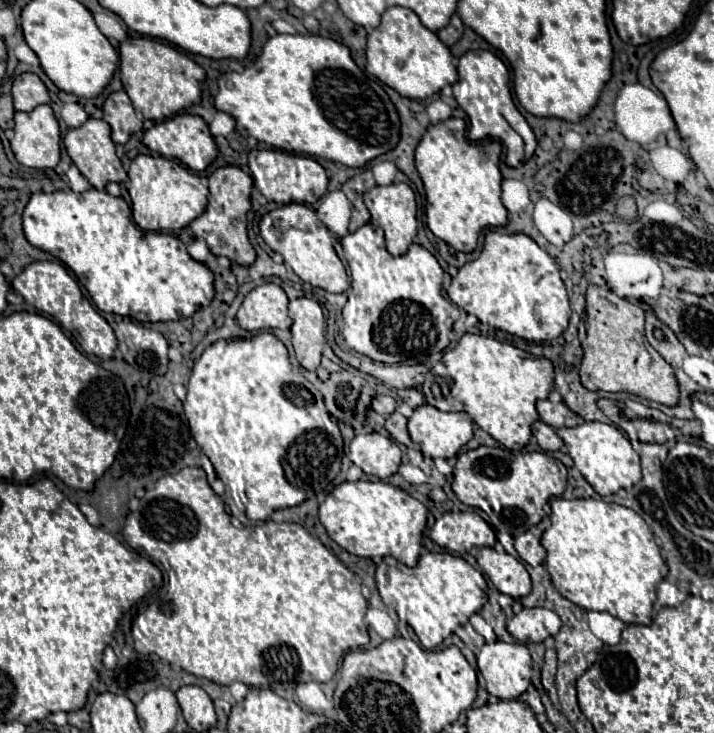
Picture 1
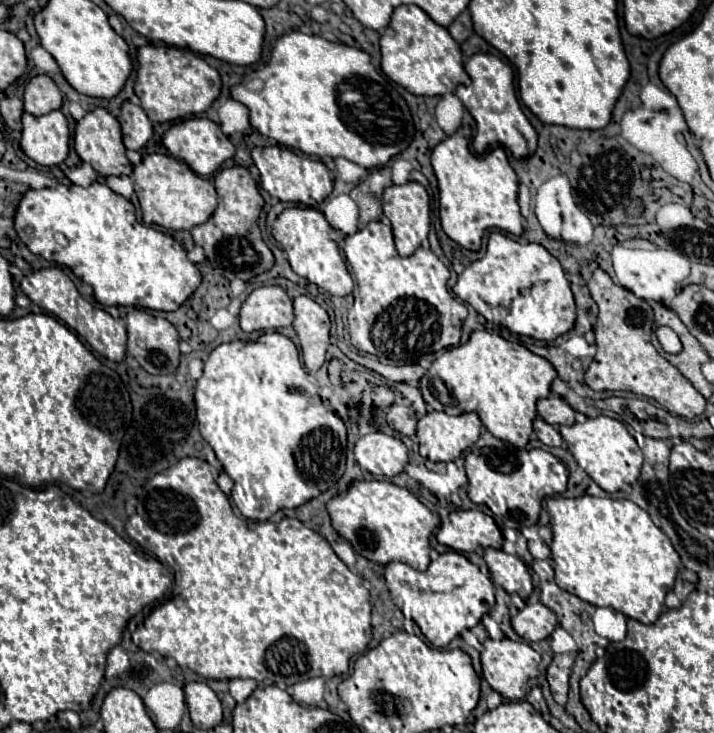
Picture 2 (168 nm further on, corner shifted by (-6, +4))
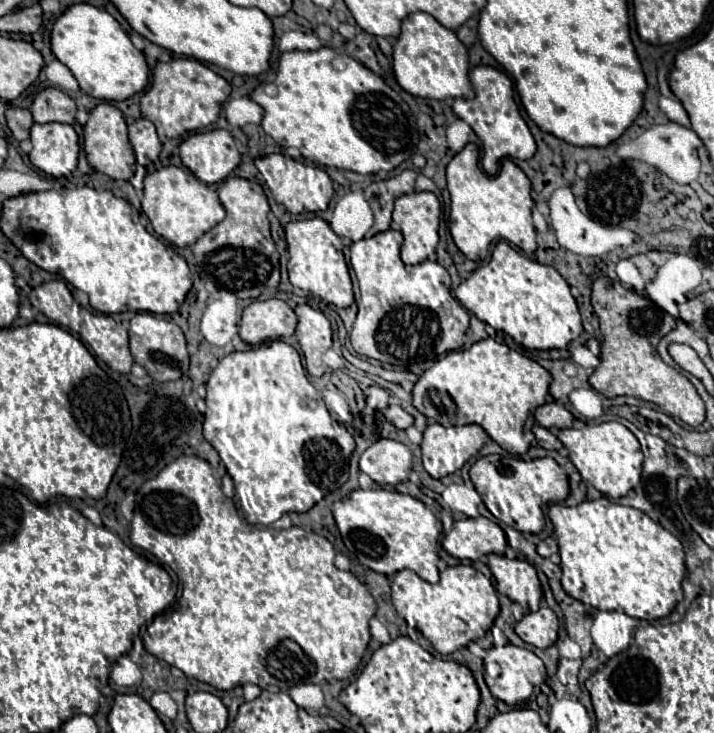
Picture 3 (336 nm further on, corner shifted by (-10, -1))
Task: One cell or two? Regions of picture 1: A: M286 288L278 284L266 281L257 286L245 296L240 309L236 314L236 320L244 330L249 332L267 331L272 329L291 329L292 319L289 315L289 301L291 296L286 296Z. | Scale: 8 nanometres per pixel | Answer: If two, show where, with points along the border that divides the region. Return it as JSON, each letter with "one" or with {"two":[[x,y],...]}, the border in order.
{"A":"one"}

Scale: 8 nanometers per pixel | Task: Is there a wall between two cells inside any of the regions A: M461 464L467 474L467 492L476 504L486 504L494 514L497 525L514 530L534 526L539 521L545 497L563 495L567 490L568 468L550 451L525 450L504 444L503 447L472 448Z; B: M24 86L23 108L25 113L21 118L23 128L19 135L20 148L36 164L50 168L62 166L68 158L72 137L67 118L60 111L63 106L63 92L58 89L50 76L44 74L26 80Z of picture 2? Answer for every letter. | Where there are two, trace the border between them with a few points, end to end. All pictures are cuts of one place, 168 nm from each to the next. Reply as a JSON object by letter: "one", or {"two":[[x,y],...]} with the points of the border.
{"A":"one","B":{"two":[[59,109],[54,109],[42,115],[25,113]]}}

